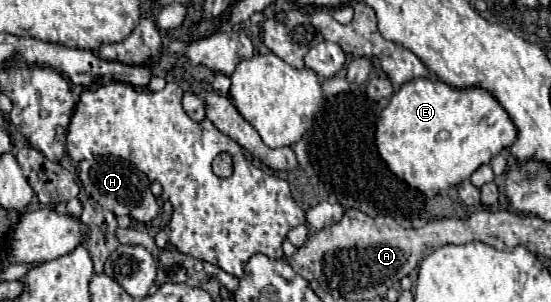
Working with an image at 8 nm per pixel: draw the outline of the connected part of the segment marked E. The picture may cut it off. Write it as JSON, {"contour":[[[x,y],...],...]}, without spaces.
{"contour":[[[430,77],[404,83],[376,127],[376,147],[388,169],[426,197],[462,183],[480,165],[512,147],[516,137],[518,127],[492,93],[478,85],[456,89]]]}

